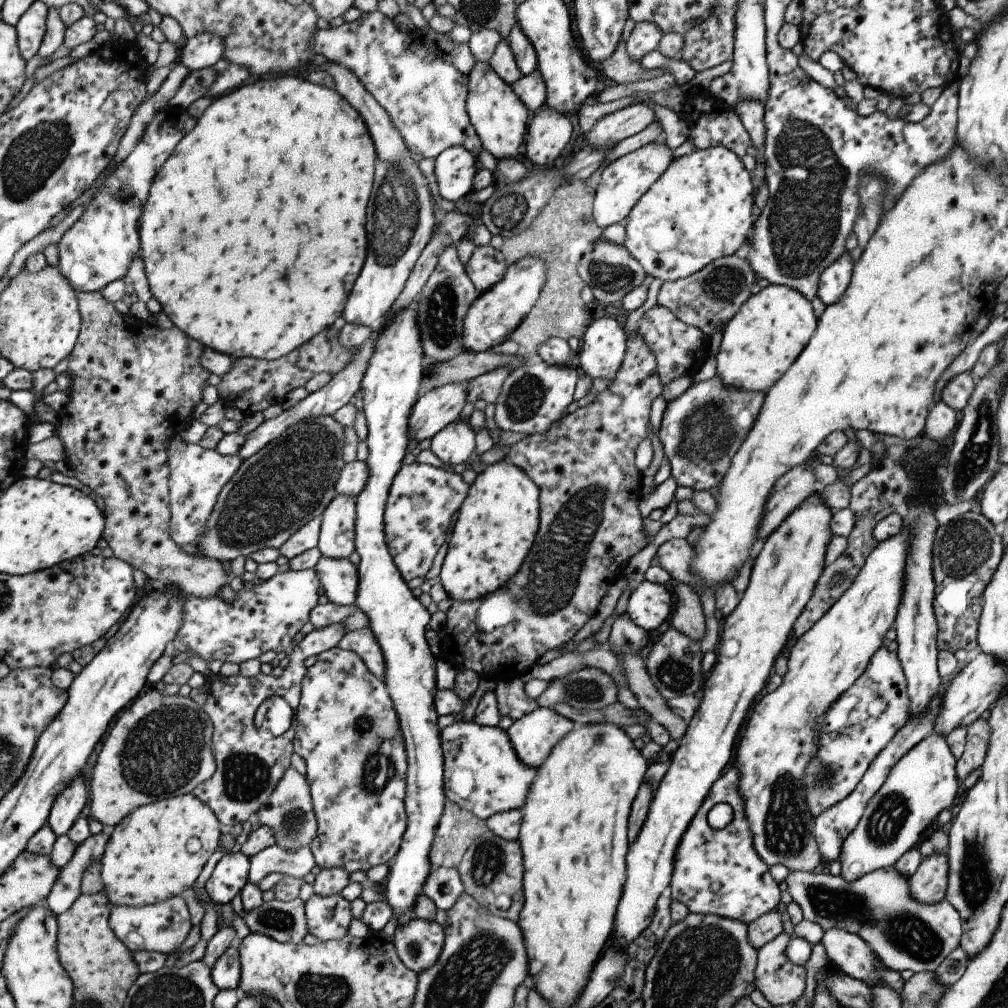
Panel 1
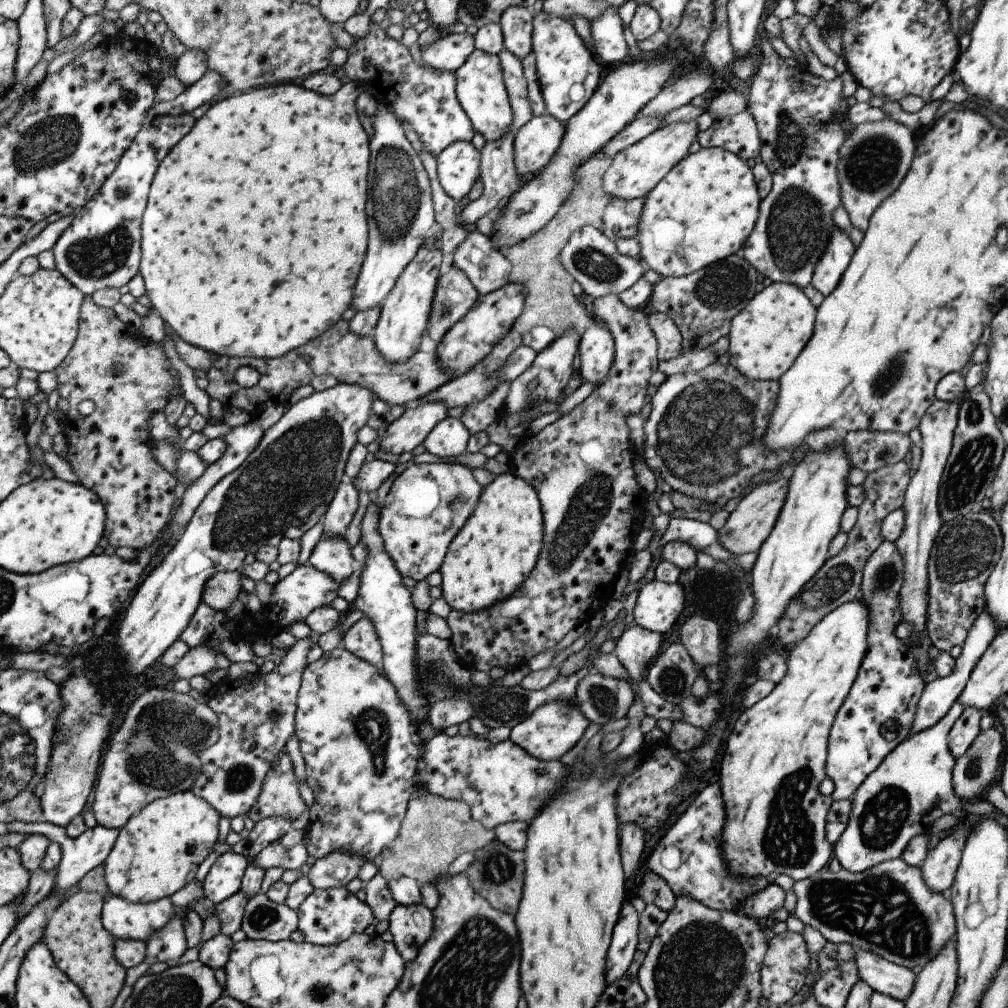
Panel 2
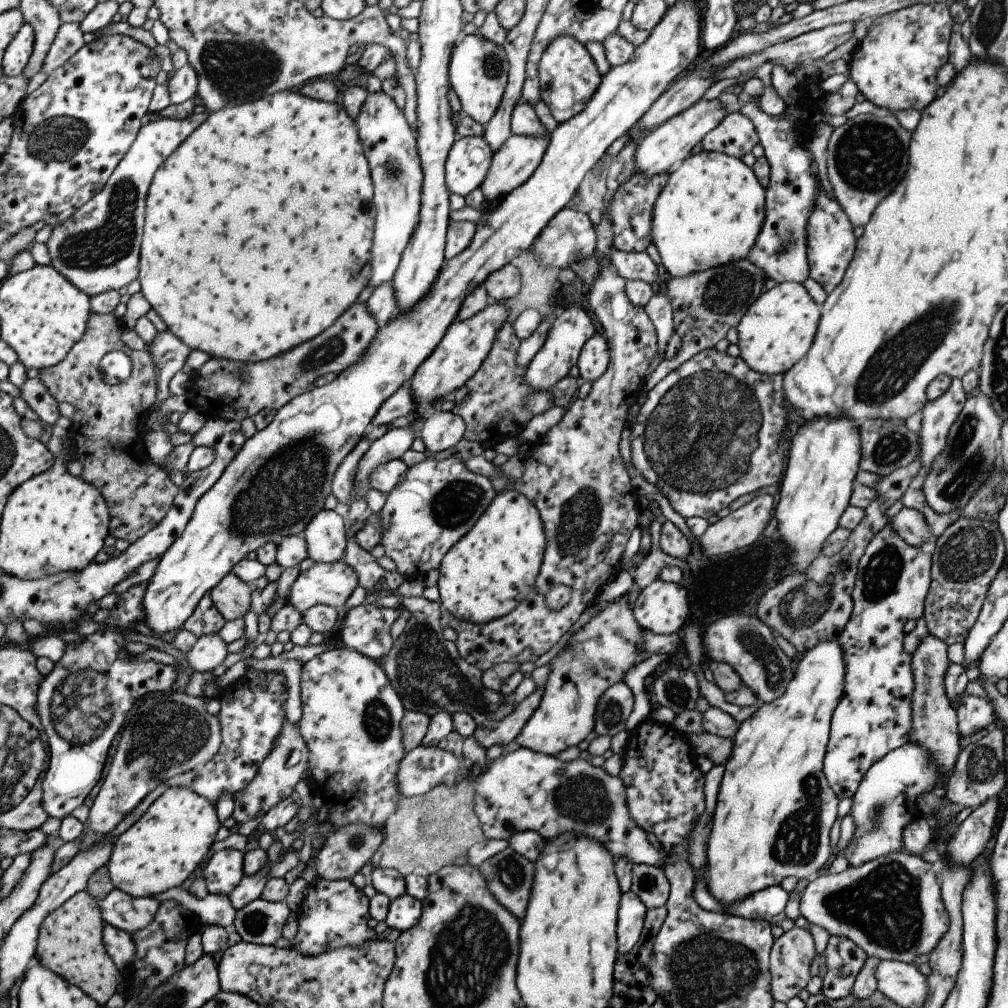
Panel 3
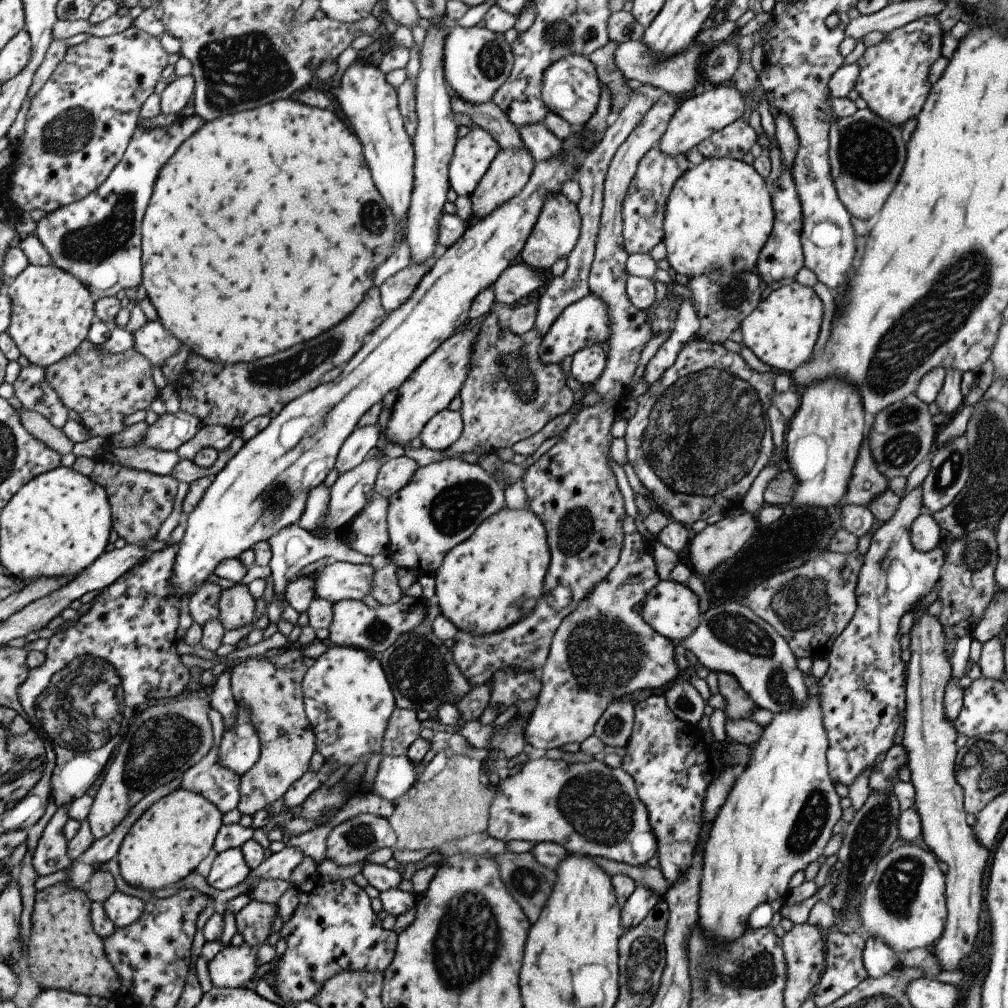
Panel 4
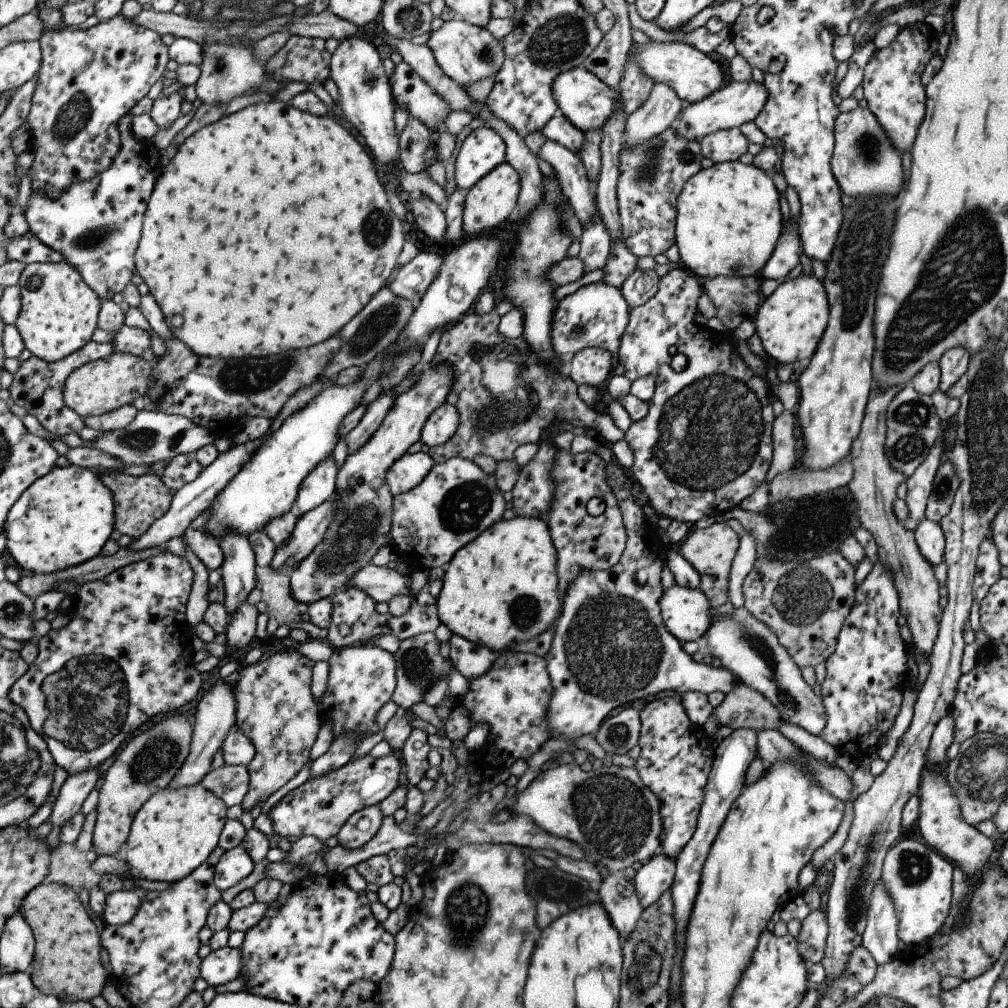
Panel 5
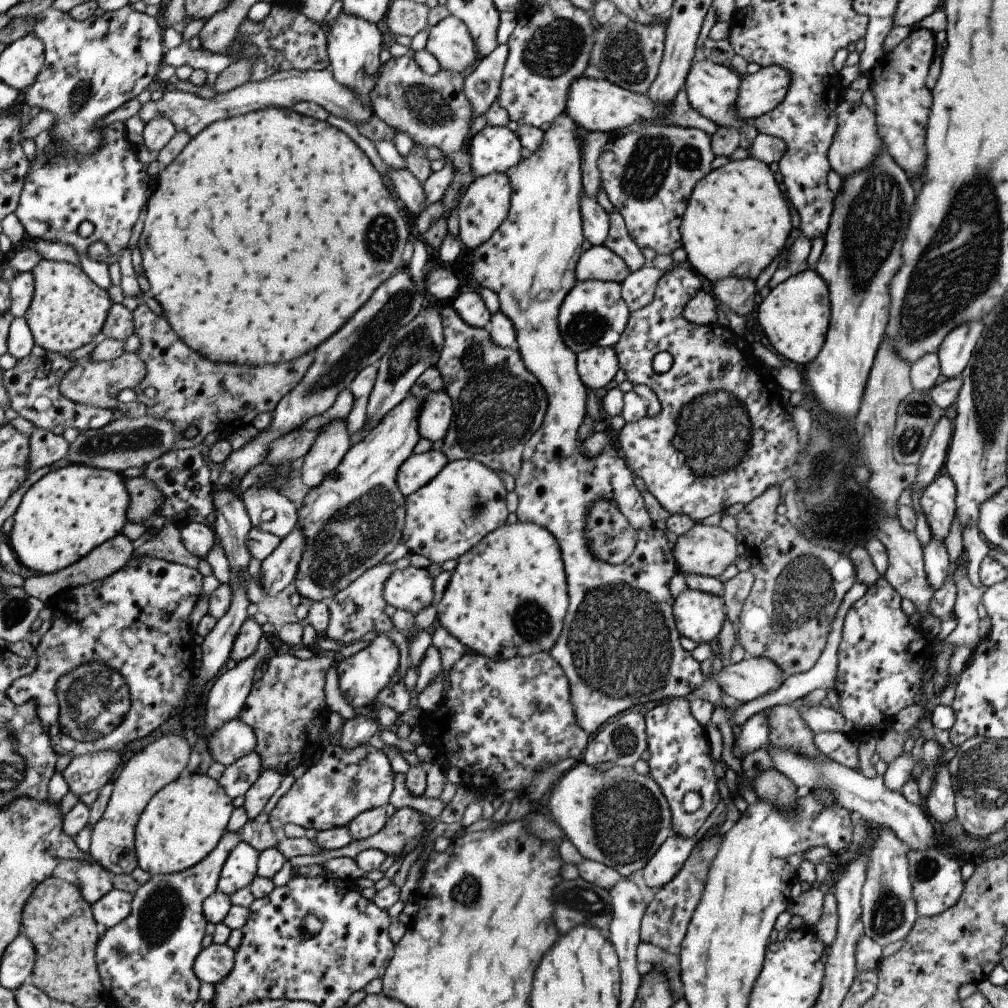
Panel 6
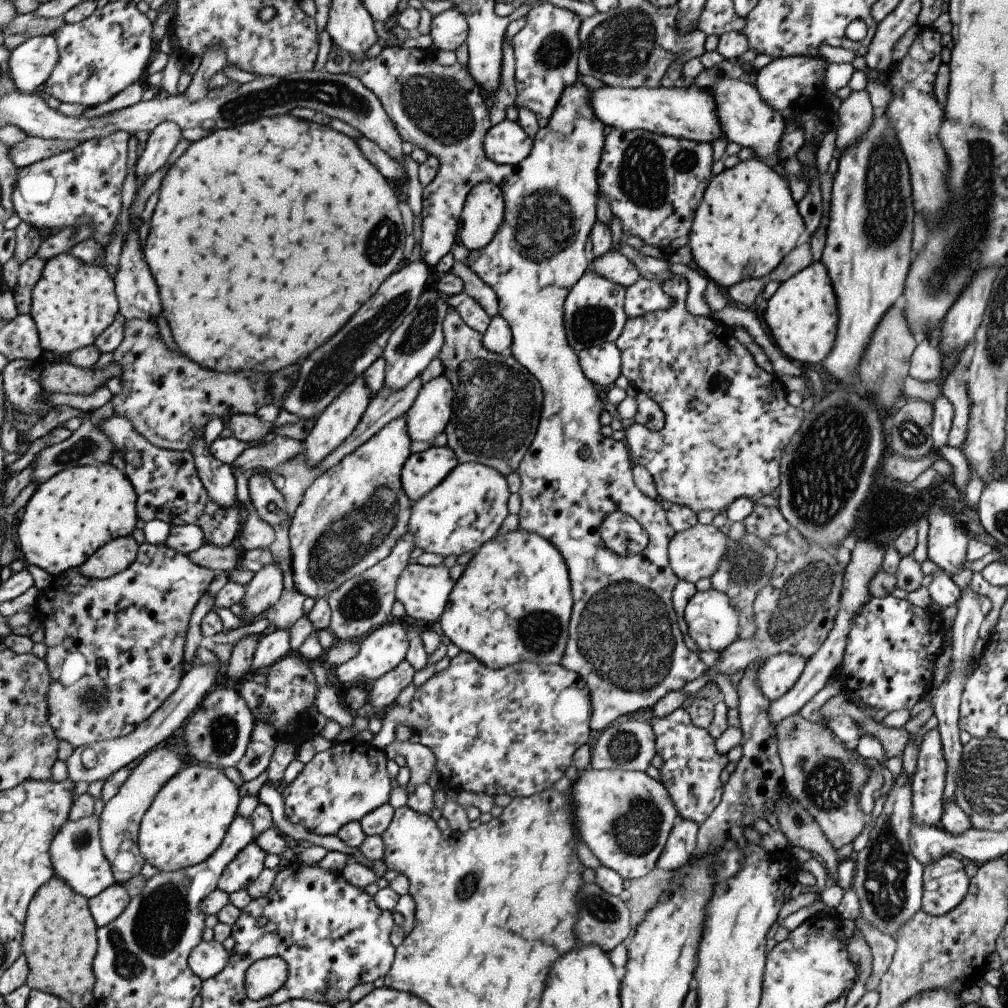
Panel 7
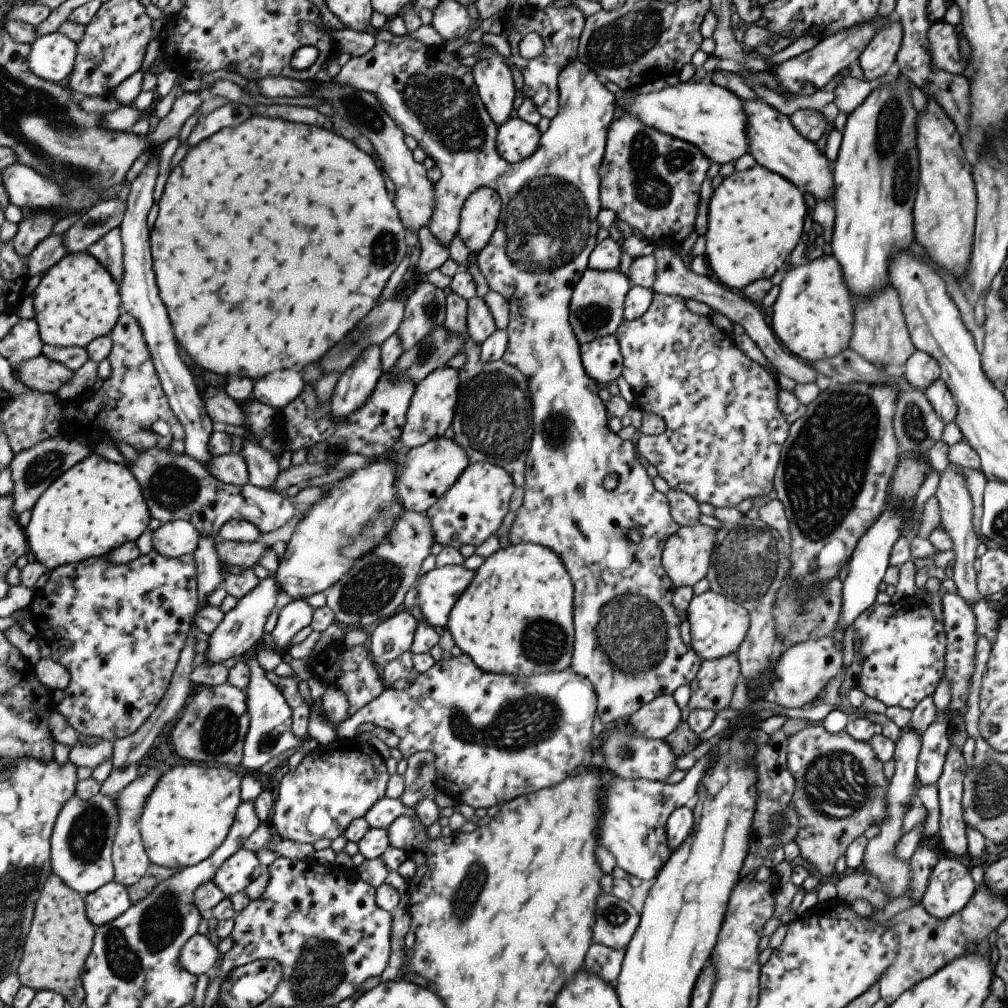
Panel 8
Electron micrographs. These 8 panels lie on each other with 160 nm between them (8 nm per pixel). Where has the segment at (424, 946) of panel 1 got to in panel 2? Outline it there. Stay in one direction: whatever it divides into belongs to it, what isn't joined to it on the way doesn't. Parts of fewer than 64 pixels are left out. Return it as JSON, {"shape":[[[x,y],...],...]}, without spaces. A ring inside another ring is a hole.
{"shape":[[[422,904],[396,905],[388,917],[388,922],[388,931],[393,936],[392,944],[397,954],[404,962],[413,960],[431,934],[433,928],[431,911]]]}

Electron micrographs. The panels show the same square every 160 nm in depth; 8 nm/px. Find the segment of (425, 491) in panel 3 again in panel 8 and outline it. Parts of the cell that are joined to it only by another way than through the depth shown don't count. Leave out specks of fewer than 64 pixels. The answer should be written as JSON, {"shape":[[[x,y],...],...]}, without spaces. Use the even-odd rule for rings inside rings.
{"shape":[[[487,461],[469,463],[459,478],[424,513],[434,532],[434,542],[459,549],[463,544],[479,546],[490,534],[495,535],[509,510],[509,498],[515,490],[511,476],[500,466]]]}

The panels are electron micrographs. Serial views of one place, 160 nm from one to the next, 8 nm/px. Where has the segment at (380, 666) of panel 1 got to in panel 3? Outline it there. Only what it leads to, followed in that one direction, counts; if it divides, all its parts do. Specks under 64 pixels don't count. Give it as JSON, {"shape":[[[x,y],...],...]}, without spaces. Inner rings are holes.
{"shape":[[[375,602],[353,606],[344,614],[337,632],[339,640],[345,644],[345,648],[380,662],[391,648],[389,628],[399,614],[401,606],[385,608],[377,606]]]}

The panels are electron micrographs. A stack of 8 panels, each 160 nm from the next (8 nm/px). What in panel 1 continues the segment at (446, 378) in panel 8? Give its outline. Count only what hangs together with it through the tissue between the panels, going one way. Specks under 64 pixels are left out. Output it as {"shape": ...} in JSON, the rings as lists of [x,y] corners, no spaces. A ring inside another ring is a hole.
{"shape":[[[458,420],[451,422],[430,438],[429,449],[443,464],[461,464],[475,455],[473,431]]]}

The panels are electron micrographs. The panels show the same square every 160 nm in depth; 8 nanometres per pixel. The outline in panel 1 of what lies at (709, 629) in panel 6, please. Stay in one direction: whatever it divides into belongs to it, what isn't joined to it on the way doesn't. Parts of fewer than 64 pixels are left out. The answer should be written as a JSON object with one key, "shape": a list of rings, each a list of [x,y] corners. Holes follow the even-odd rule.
{"shape":[[[643,580],[629,594],[625,614],[635,626],[649,632],[668,619],[672,604],[673,595],[669,586]]]}

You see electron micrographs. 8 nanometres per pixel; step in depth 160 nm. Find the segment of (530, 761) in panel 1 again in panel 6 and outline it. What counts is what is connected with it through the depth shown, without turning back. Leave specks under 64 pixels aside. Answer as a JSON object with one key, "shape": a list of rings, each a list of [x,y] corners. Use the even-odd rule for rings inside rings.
{"shape":[[[564,111],[561,112],[555,120],[549,123],[549,128],[543,132],[543,140],[541,140],[539,148],[537,148],[535,152],[525,153],[515,168],[509,168],[507,172],[504,173],[507,176],[507,180],[509,180],[509,188],[511,188],[511,197],[509,200],[507,216],[505,216],[505,220],[501,222],[499,228],[493,232],[491,238],[487,240],[487,243],[475,248],[475,252],[471,252],[471,280],[475,280],[475,285],[477,287],[487,288],[497,296],[499,311],[503,312],[503,315],[507,316],[507,318],[511,320],[511,324],[513,324],[513,328],[515,328],[515,343],[517,352],[519,352],[519,358],[521,358],[521,363],[524,365],[524,368],[527,368],[528,372],[531,372],[532,376],[535,376],[535,379],[539,382],[539,385],[542,387],[542,390],[545,392],[547,398],[547,408],[544,418],[542,419],[539,428],[535,430],[533,437],[522,449],[523,453],[521,456],[519,472],[517,472],[517,476],[514,476],[514,492],[517,496],[517,501],[519,502],[519,504],[517,504],[517,510],[515,510],[514,513],[517,516],[517,521],[537,524],[538,526],[545,528],[545,530],[547,530],[547,532],[555,538],[555,541],[559,546],[565,574],[568,604],[565,616],[563,616],[561,633],[559,634],[557,640],[555,640],[553,647],[548,651],[548,654],[557,666],[561,668],[561,672],[563,672],[563,676],[565,676],[567,680],[567,684],[569,686],[569,702],[571,702],[571,706],[573,706],[573,714],[577,726],[579,726],[579,728],[581,728],[581,730],[590,737],[599,731],[599,726],[601,726],[603,722],[607,722],[608,718],[619,714],[619,712],[625,712],[625,710],[629,710],[629,708],[635,705],[644,704],[653,700],[665,701],[666,699],[669,700],[671,698],[690,698],[693,688],[695,688],[695,686],[699,686],[699,684],[703,684],[703,682],[705,682],[705,680],[709,680],[709,678],[717,682],[717,686],[721,692],[743,704],[753,701],[755,698],[760,698],[763,694],[765,694],[765,692],[776,690],[784,682],[785,677],[783,676],[783,672],[781,672],[779,668],[771,662],[771,660],[767,660],[767,658],[763,657],[754,658],[750,656],[745,656],[745,658],[741,660],[741,662],[737,662],[737,664],[727,664],[727,666],[723,666],[716,674],[708,672],[704,675],[701,673],[699,668],[700,664],[692,658],[690,652],[682,650],[681,644],[679,644],[680,635],[679,632],[677,632],[677,628],[675,628],[673,616],[671,616],[671,604],[673,604],[674,599],[669,593],[668,582],[669,579],[677,573],[677,568],[672,556],[672,549],[674,546],[669,543],[667,538],[665,538],[665,532],[658,530],[654,526],[654,523],[648,518],[643,498],[641,498],[642,494],[637,491],[635,484],[633,484],[634,476],[625,465],[624,459],[615,452],[615,448],[611,448],[611,446],[607,444],[607,446],[605,446],[605,448],[603,448],[597,456],[591,456],[591,458],[583,456],[583,454],[579,451],[580,442],[577,442],[577,428],[579,428],[579,425],[587,419],[585,412],[585,398],[587,398],[588,389],[579,382],[579,376],[577,376],[575,368],[576,355],[573,354],[573,352],[571,352],[565,344],[563,344],[558,332],[558,324],[556,320],[559,306],[561,305],[563,298],[565,298],[567,292],[569,292],[569,290],[571,290],[574,286],[575,264],[577,264],[577,260],[579,260],[579,256],[582,254],[581,244],[583,244],[584,241],[581,232],[581,218],[579,216],[579,202],[581,202],[581,192],[583,192],[583,188],[581,186],[581,176],[579,170],[579,138],[577,138],[577,136],[579,136],[579,129],[575,126],[575,122],[573,122],[573,120],[571,120]],[[597,500],[609,500],[613,502],[615,506],[621,507],[624,518],[632,523],[635,534],[637,534],[638,540],[635,542],[635,547],[633,548],[633,552],[631,552],[631,556],[629,556],[627,560],[623,560],[621,564],[611,565],[601,562],[601,560],[593,558],[593,556],[591,556],[591,552],[587,550],[587,540],[586,536],[583,534],[583,528],[585,528],[585,516],[587,516],[587,510],[591,508],[591,504],[593,504],[593,502],[597,502]]]}

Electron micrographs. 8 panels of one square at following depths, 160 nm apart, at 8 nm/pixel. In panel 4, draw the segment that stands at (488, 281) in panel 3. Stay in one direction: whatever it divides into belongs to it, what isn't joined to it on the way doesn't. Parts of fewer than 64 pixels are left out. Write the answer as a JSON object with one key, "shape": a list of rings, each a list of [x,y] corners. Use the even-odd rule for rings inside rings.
{"shape":[[[525,264],[511,265],[494,280],[491,284],[491,290],[494,294],[494,299],[497,303],[506,306],[514,307],[517,303],[522,301],[523,296],[529,296],[532,290],[535,290],[539,285],[541,285],[542,273],[544,275],[547,273],[539,269],[532,269],[530,266]]]}

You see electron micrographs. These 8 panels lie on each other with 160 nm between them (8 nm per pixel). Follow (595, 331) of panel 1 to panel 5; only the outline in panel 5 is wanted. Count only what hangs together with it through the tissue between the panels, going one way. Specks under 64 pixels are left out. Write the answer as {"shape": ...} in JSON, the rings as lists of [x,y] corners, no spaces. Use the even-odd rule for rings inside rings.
{"shape":[[[588,347],[566,361],[567,376],[576,386],[601,386],[612,374],[611,359],[607,350]]]}

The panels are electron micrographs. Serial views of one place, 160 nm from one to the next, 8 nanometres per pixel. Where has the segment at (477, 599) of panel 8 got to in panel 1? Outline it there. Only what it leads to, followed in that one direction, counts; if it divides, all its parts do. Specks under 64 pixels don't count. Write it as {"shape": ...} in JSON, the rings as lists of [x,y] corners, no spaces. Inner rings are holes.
{"shape":[[[504,459],[487,465],[469,485],[451,530],[438,574],[447,596],[453,601],[471,601],[501,588],[519,570],[537,530],[538,489],[533,481]]]}

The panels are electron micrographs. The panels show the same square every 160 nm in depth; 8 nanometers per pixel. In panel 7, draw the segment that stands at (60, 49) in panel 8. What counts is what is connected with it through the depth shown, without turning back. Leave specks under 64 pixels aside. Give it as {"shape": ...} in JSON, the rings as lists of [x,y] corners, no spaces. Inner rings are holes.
{"shape":[[[55,35],[27,39],[19,48],[12,51],[10,58],[12,78],[18,84],[18,90],[21,93],[33,94],[39,86],[44,86],[54,74],[61,58],[58,38]]]}

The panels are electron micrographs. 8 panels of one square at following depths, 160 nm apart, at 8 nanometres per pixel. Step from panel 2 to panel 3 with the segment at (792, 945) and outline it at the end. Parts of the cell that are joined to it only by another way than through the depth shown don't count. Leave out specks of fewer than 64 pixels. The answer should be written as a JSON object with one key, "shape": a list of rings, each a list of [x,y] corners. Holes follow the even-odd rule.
{"shape":[[[794,926],[773,941],[768,954],[768,969],[771,975],[770,993],[774,1001],[786,1003],[789,998],[797,996],[805,988],[805,984],[811,978],[809,965],[815,954],[811,933],[804,928]]]}

